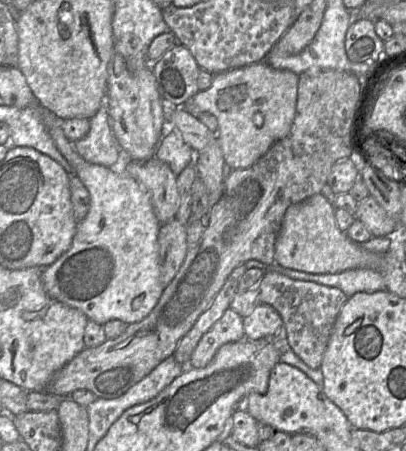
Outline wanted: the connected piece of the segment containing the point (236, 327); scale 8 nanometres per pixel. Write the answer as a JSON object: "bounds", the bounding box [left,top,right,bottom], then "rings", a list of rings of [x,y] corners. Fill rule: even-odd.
{"bounds":[191,308,245,368],"rings":[[[228,308],[223,316],[207,331],[191,355],[191,368],[204,368],[215,357],[218,349],[227,343],[245,338],[243,318]]]}

